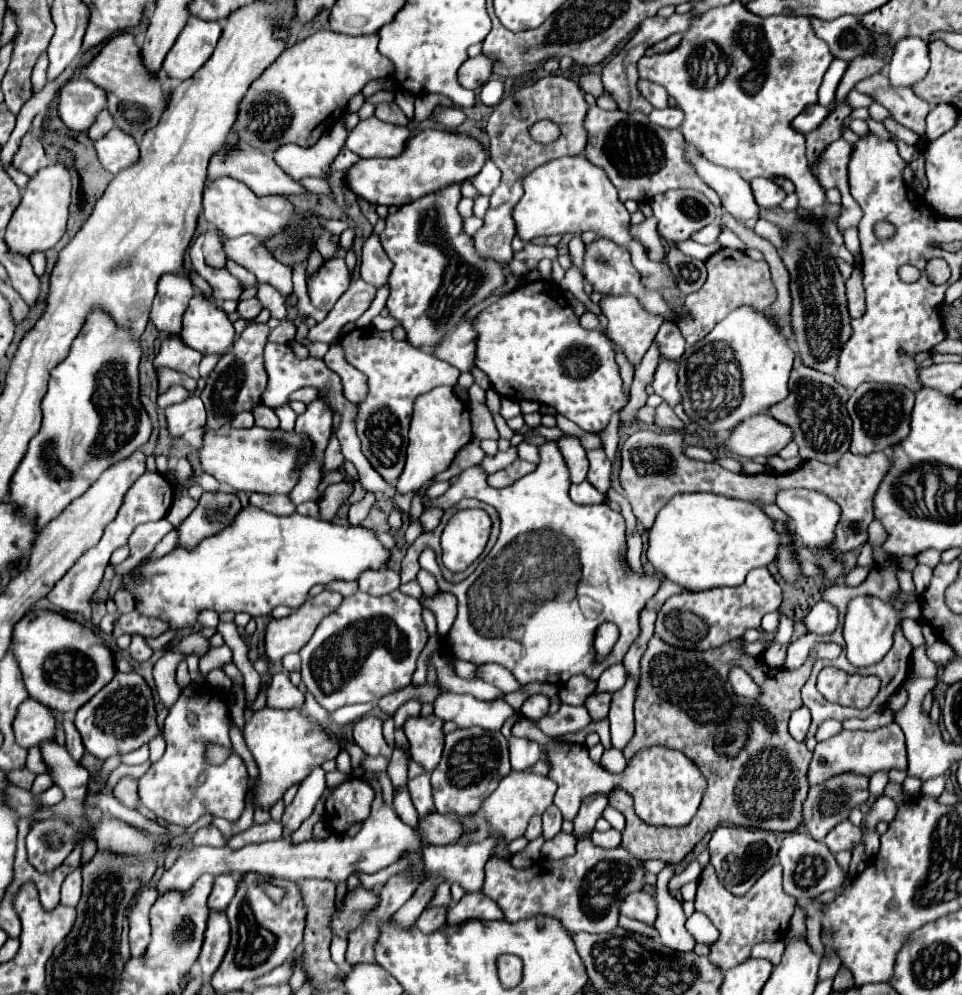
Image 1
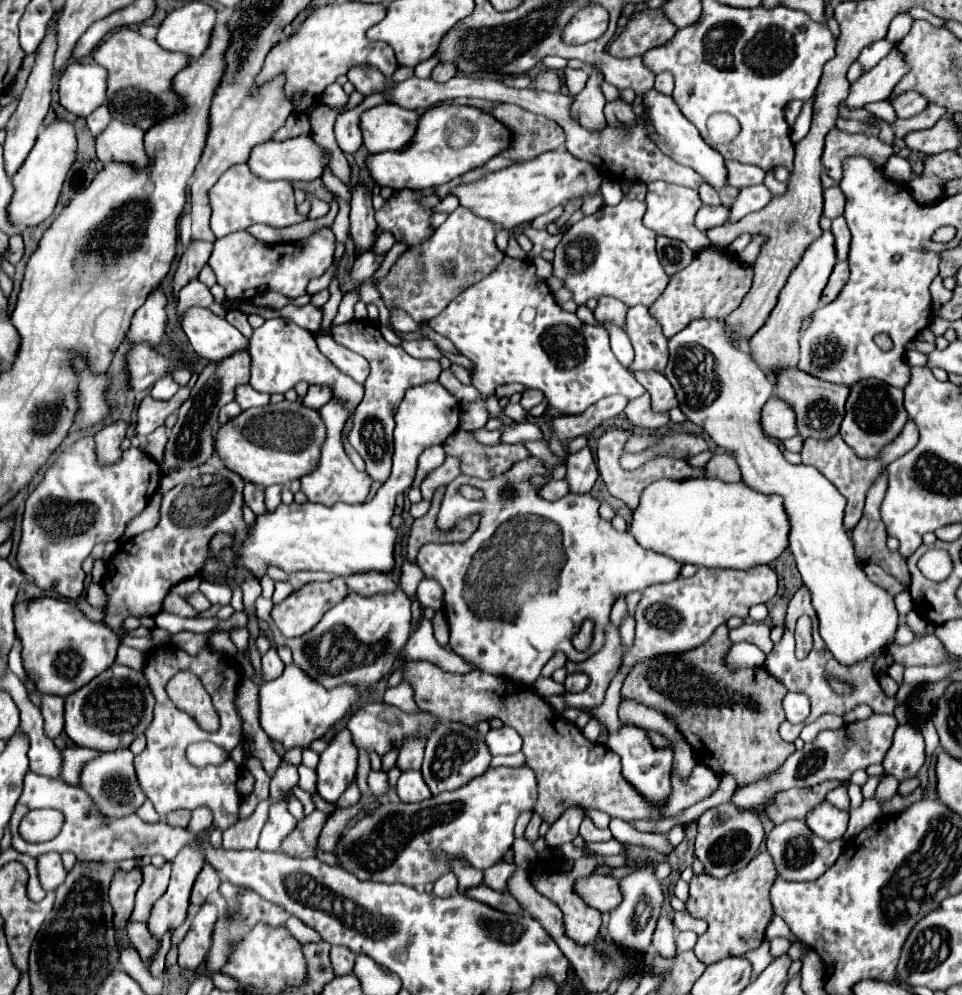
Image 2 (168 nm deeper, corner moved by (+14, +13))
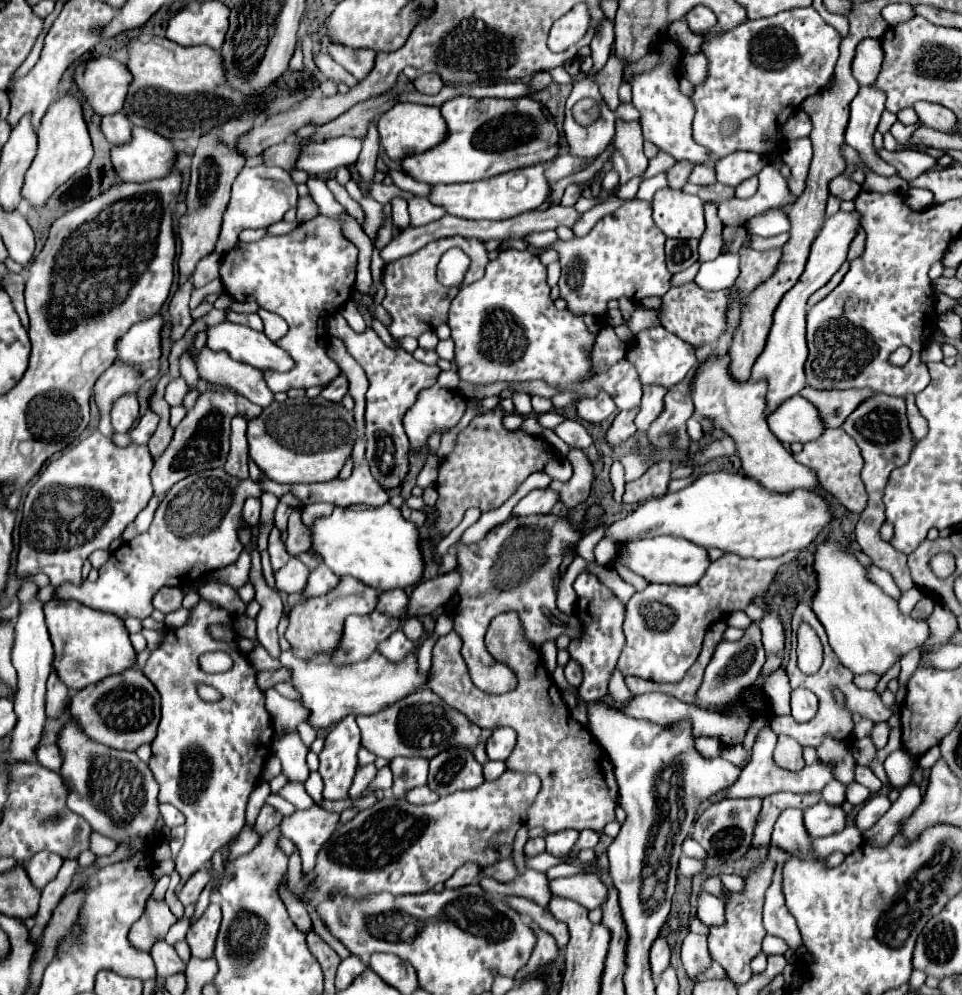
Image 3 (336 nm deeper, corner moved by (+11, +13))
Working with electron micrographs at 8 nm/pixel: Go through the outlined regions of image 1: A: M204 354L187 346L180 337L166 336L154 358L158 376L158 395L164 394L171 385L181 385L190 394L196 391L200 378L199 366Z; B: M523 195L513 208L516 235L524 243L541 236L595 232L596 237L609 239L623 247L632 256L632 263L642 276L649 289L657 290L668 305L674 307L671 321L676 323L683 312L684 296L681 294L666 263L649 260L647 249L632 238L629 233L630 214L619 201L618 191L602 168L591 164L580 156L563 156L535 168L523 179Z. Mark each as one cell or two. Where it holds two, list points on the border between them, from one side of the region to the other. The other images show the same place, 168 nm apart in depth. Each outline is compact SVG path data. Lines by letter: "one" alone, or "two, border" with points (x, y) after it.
A: two, border (156, 369), (159, 366), (168, 366), (183, 371), (196, 380)
B: one

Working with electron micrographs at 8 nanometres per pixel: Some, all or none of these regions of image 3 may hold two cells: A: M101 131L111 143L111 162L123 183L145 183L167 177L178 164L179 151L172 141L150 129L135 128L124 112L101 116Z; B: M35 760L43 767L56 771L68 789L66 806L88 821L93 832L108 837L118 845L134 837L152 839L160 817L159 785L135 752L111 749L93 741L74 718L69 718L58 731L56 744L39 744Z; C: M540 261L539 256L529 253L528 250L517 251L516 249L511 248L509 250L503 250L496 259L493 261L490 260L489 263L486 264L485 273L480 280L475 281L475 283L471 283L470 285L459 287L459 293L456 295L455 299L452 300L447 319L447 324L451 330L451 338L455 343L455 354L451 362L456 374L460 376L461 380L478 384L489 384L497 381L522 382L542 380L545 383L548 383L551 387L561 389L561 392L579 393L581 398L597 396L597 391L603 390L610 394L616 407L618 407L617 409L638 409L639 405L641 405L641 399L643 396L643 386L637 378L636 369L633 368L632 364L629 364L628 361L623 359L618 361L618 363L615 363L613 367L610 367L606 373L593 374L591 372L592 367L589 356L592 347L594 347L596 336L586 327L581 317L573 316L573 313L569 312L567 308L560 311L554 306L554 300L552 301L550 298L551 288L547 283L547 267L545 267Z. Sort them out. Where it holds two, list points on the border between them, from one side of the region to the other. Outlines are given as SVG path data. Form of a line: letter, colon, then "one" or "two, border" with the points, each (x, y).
A: two, border (134, 127), (130, 140), (123, 144), (111, 146)
B: two, border (56, 744), (62, 759), (57, 771)
C: one

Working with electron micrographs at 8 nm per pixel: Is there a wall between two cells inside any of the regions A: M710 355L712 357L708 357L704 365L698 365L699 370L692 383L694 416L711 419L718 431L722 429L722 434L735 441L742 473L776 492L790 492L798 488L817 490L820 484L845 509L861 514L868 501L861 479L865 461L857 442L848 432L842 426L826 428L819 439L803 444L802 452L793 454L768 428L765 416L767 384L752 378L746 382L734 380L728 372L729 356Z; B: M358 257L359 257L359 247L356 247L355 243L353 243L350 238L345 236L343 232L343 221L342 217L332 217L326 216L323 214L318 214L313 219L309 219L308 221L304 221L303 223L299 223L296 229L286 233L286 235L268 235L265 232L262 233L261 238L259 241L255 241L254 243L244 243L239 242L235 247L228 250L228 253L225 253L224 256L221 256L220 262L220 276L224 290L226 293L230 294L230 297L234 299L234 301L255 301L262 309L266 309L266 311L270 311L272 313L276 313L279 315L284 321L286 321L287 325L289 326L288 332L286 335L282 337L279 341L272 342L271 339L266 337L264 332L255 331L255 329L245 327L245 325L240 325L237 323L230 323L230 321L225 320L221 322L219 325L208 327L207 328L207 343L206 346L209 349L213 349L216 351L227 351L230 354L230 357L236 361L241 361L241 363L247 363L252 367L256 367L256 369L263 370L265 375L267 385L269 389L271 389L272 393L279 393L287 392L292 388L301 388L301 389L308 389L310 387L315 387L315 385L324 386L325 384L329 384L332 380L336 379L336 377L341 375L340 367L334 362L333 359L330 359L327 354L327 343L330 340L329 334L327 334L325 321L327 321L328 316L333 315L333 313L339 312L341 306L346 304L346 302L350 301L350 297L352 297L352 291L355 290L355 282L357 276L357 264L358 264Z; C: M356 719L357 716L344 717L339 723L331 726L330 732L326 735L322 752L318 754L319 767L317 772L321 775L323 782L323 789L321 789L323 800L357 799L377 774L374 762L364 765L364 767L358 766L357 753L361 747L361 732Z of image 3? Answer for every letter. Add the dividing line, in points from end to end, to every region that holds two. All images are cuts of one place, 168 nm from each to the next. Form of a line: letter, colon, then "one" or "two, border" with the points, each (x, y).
A: two, border (793, 454), (799, 462), (809, 467), (815, 473), (819, 483)
B: two, border (275, 344), (279, 345), (289, 354), (294, 361), (294, 366), (286, 371), (263, 370)
C: two, border (358, 766), (348, 789), (349, 797)

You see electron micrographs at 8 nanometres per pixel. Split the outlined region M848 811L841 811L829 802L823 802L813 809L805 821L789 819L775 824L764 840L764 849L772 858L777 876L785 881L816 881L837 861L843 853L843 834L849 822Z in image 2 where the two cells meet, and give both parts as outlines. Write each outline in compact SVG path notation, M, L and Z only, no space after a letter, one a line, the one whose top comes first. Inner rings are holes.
M823 802L805 818L805 824L824 841L842 839L849 822L848 811L841 811L829 802Z
M789 819L774 826L764 840L764 849L772 858L777 876L785 881L816 881L843 853L845 842L842 839L824 841L817 837L804 821Z

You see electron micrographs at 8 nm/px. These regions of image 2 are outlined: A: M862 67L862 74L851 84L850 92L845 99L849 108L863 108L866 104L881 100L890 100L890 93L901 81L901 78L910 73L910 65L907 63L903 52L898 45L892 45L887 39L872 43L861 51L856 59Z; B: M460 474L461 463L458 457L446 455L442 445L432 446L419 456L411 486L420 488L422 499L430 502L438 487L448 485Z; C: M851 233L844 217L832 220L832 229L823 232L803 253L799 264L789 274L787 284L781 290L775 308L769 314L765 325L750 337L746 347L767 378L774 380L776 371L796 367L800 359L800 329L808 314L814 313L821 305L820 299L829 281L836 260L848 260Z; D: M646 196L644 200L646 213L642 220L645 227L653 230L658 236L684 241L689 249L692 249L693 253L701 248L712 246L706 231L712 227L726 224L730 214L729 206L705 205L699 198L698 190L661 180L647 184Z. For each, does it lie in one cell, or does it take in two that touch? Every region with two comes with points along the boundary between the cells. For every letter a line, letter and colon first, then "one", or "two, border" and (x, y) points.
A: two, border (893, 45), (886, 54), (862, 74)
B: two, border (446, 455), (442, 463), (420, 483), (420, 487)
C: two, border (831, 230), (833, 245), (836, 259)
D: two, border (703, 203), (694, 214), (693, 222), (698, 229), (705, 232)

